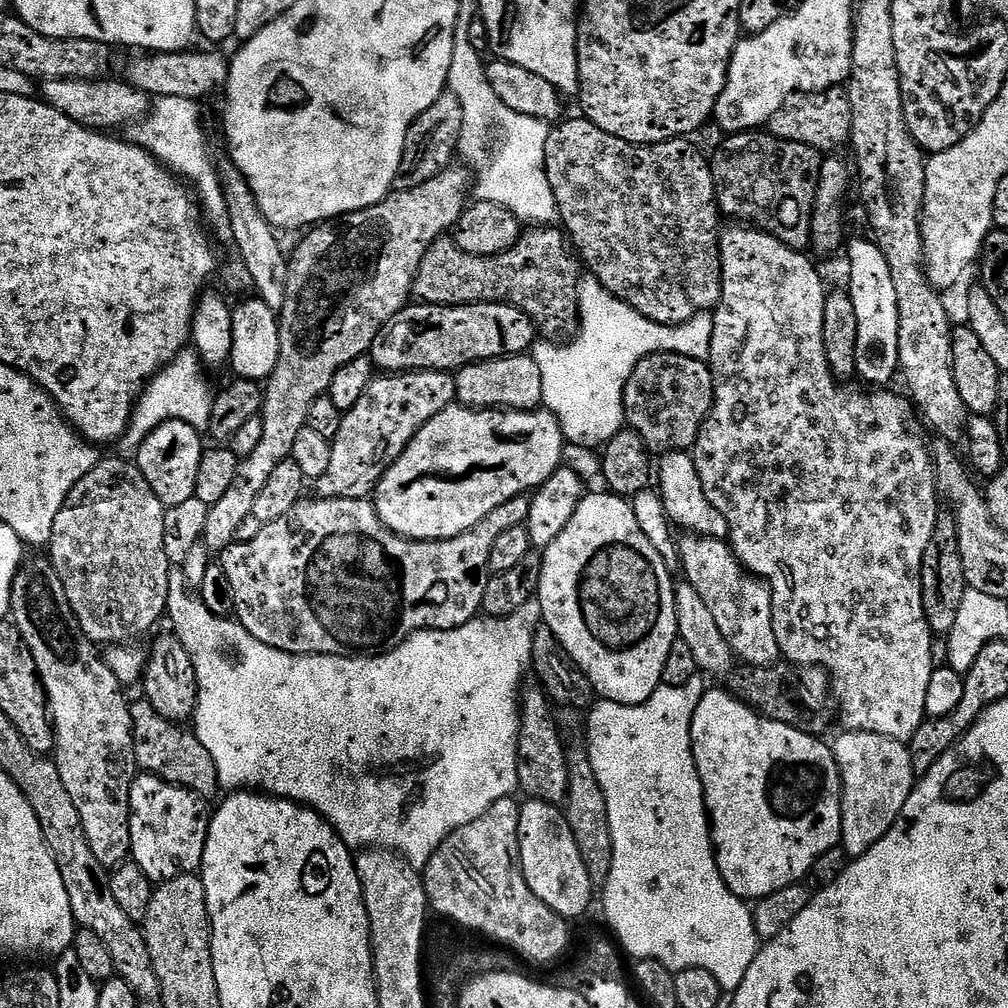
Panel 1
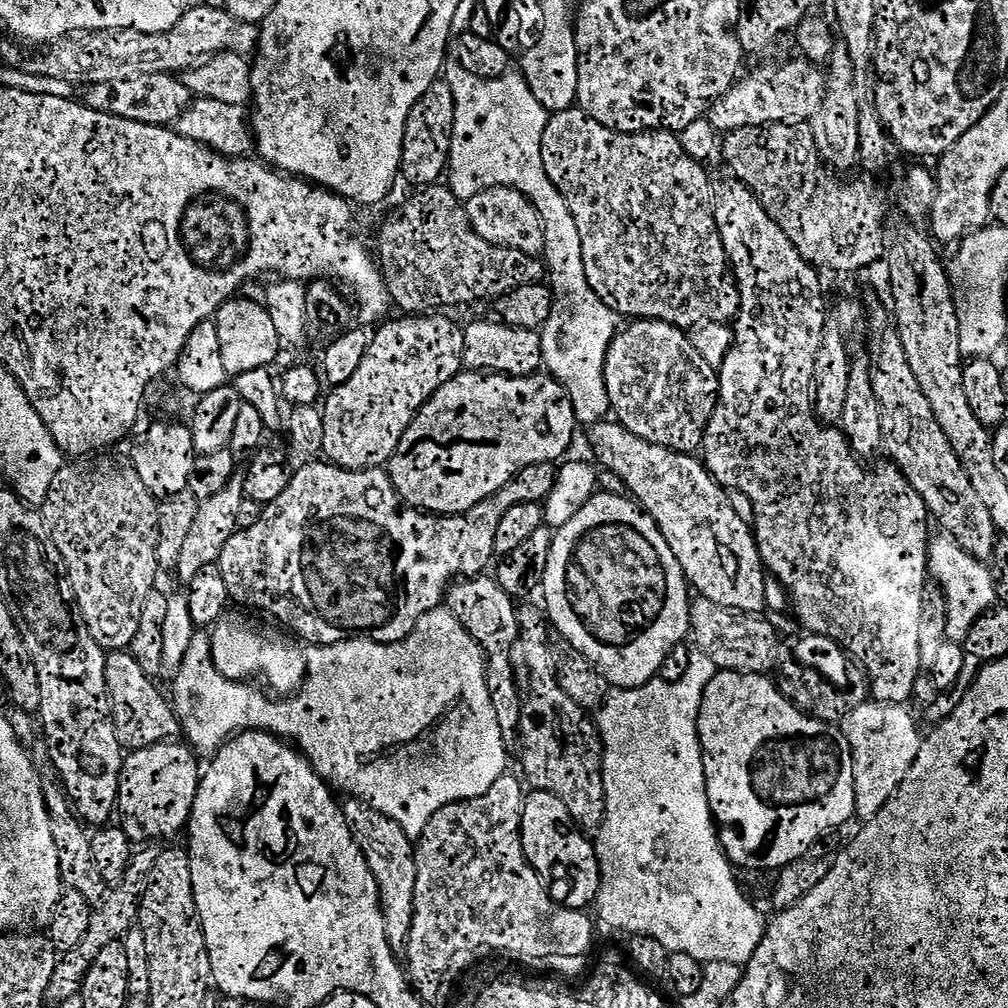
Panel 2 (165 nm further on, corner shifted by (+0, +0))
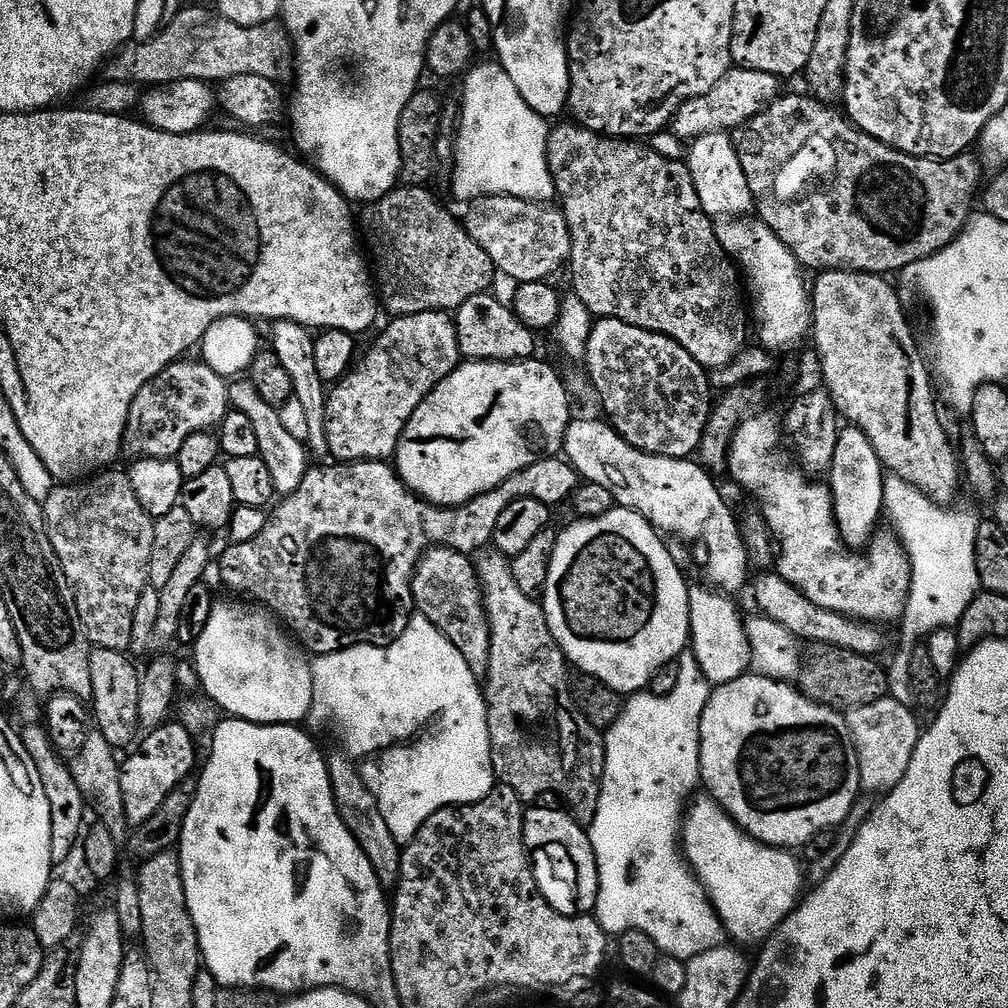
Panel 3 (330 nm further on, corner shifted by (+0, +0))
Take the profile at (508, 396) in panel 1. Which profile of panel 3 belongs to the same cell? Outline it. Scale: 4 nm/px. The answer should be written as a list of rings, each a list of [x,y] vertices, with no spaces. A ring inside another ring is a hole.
[[[493,294],[470,298],[460,308],[455,309],[456,337],[461,357],[469,360],[502,360],[519,362],[531,360],[537,355],[537,333],[520,321],[511,307],[508,308]]]

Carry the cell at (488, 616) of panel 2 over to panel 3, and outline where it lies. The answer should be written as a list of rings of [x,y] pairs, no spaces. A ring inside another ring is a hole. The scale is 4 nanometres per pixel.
[[[433,546],[420,557],[416,573],[412,575],[412,603],[415,611],[443,632],[444,637],[454,645],[472,667],[472,672],[480,678],[488,671],[488,651],[490,650],[490,626],[488,614],[484,611],[484,602],[480,591],[480,580],[476,576],[476,565],[468,560],[463,551],[447,546]]]

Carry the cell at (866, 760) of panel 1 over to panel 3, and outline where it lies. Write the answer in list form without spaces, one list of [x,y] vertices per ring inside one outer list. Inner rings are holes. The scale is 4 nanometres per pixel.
[[[894,698],[847,709],[846,719],[860,763],[861,789],[865,793],[887,793],[895,784],[902,782],[906,770],[910,770],[910,758],[914,758],[914,750],[920,741],[922,724],[920,728],[915,714]]]

